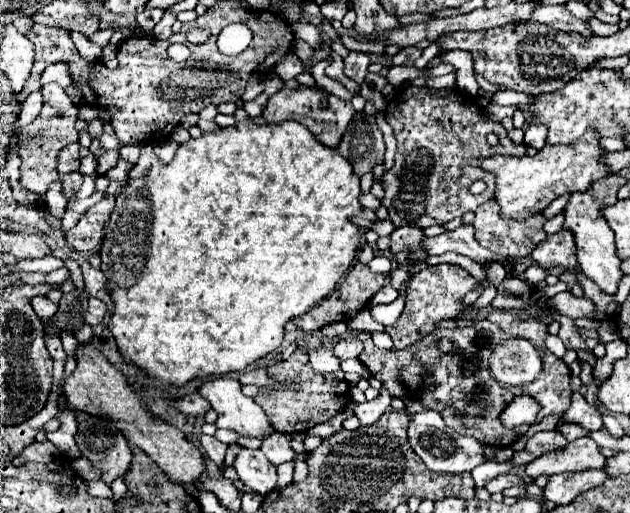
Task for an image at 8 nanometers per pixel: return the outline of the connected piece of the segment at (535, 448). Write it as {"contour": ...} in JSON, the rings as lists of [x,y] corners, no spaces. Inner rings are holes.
{"contour":[[[552,430],[552,432],[536,432],[526,442],[526,448],[520,452],[515,452],[508,462],[514,464],[512,472],[518,472],[522,478],[528,478],[524,474],[525,465],[542,456],[542,454],[548,454],[548,452],[558,450],[558,448],[564,448],[564,446],[566,446],[566,440],[564,440],[564,436],[558,430]]]}

